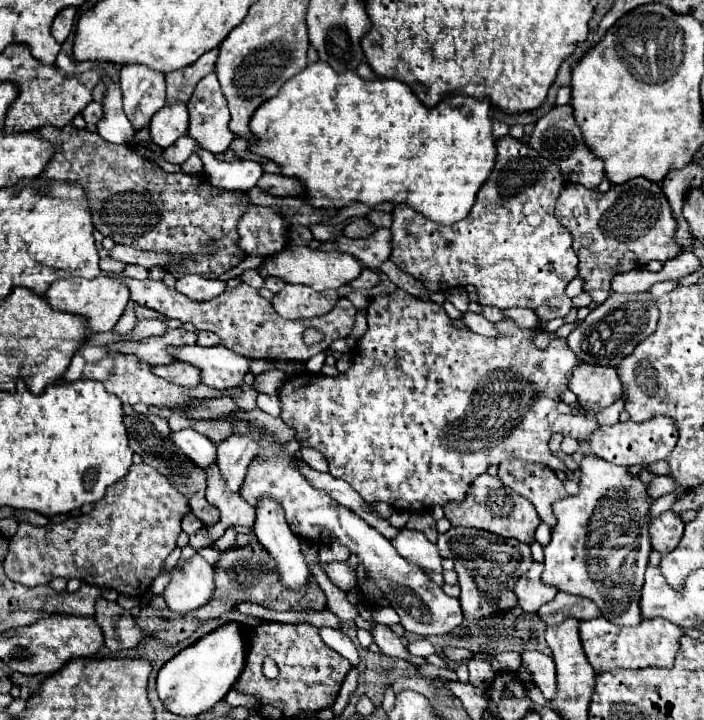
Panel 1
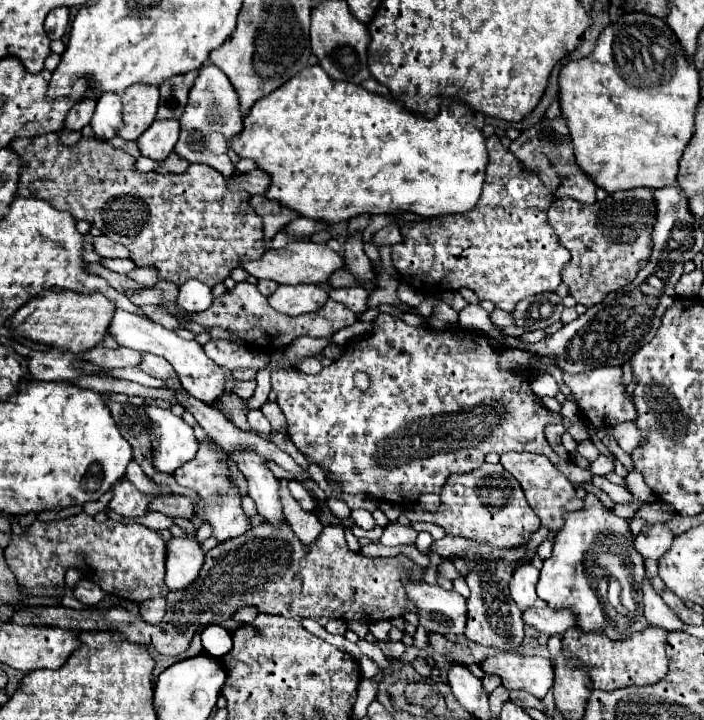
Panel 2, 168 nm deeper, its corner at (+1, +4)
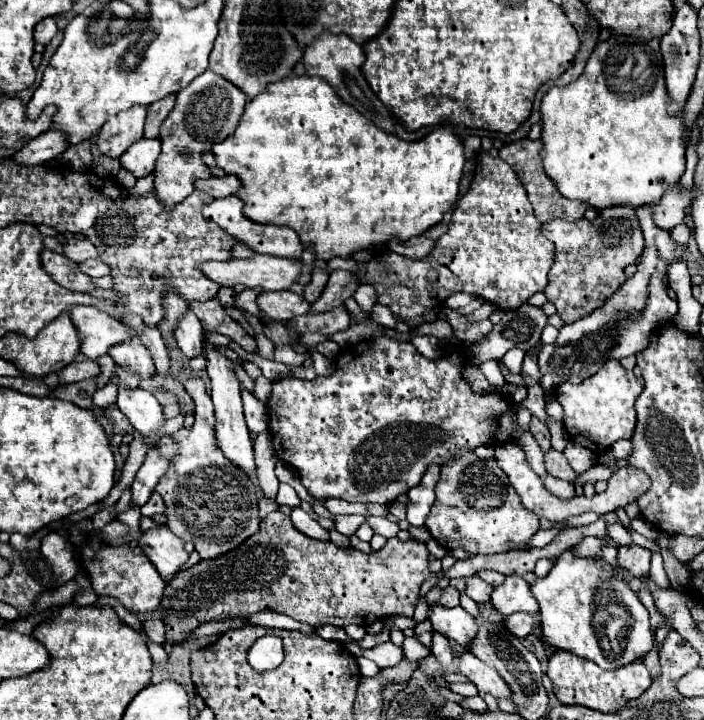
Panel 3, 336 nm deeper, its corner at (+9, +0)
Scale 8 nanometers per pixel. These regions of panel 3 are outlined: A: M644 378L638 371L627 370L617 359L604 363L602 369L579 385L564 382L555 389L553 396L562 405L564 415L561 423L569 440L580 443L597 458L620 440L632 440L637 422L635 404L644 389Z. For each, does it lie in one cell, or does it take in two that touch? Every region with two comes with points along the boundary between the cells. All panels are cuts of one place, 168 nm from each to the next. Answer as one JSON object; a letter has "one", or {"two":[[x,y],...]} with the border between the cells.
{"A":"one"}

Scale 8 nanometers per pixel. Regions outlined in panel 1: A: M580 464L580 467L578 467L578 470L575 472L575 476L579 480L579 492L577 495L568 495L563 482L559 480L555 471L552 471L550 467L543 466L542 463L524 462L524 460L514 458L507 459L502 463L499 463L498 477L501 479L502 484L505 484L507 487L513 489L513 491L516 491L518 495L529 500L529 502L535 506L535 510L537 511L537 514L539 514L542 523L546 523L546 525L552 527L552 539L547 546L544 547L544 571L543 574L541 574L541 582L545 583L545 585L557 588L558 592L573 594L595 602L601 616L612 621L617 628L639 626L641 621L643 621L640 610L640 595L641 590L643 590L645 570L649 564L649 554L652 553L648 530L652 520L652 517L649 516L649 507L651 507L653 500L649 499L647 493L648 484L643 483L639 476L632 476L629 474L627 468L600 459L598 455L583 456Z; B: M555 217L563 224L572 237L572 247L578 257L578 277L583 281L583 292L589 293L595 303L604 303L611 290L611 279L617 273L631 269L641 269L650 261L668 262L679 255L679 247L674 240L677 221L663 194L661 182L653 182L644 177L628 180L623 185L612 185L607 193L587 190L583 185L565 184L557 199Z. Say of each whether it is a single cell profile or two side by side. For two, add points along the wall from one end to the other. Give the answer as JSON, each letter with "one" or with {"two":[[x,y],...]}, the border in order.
{"A":{"two":[[568,495],[560,498],[552,505],[552,511],[556,519],[553,527]]},"B":"one"}

